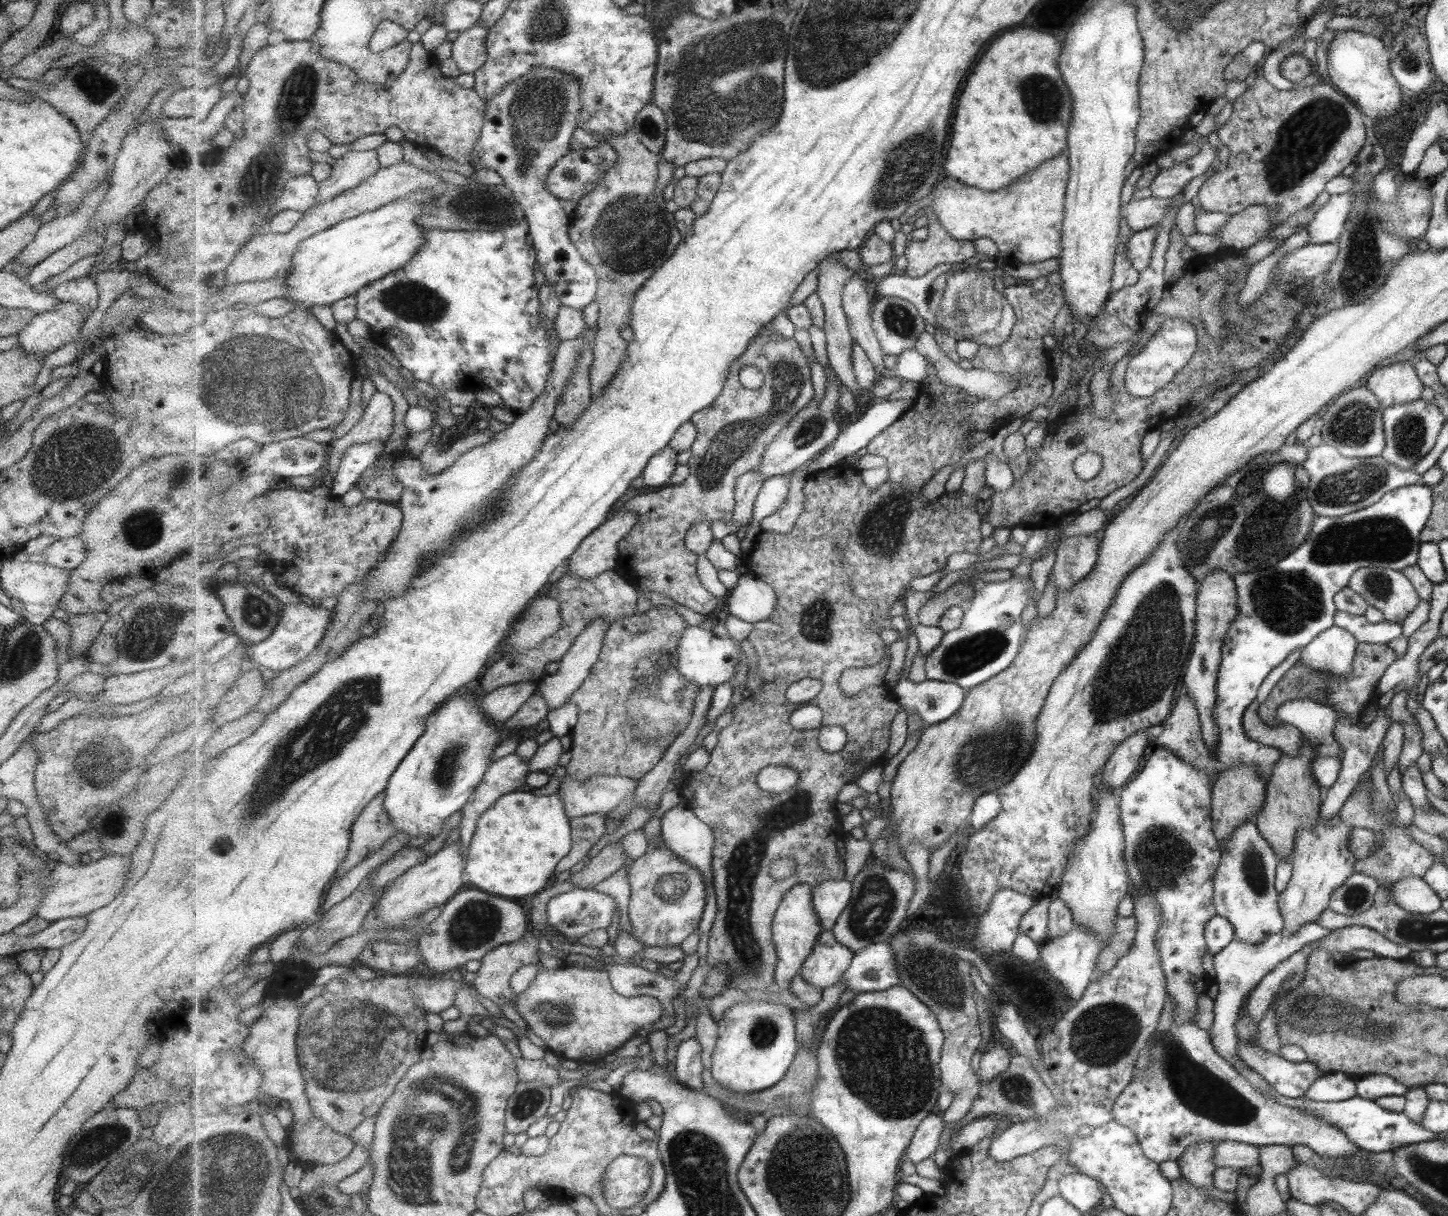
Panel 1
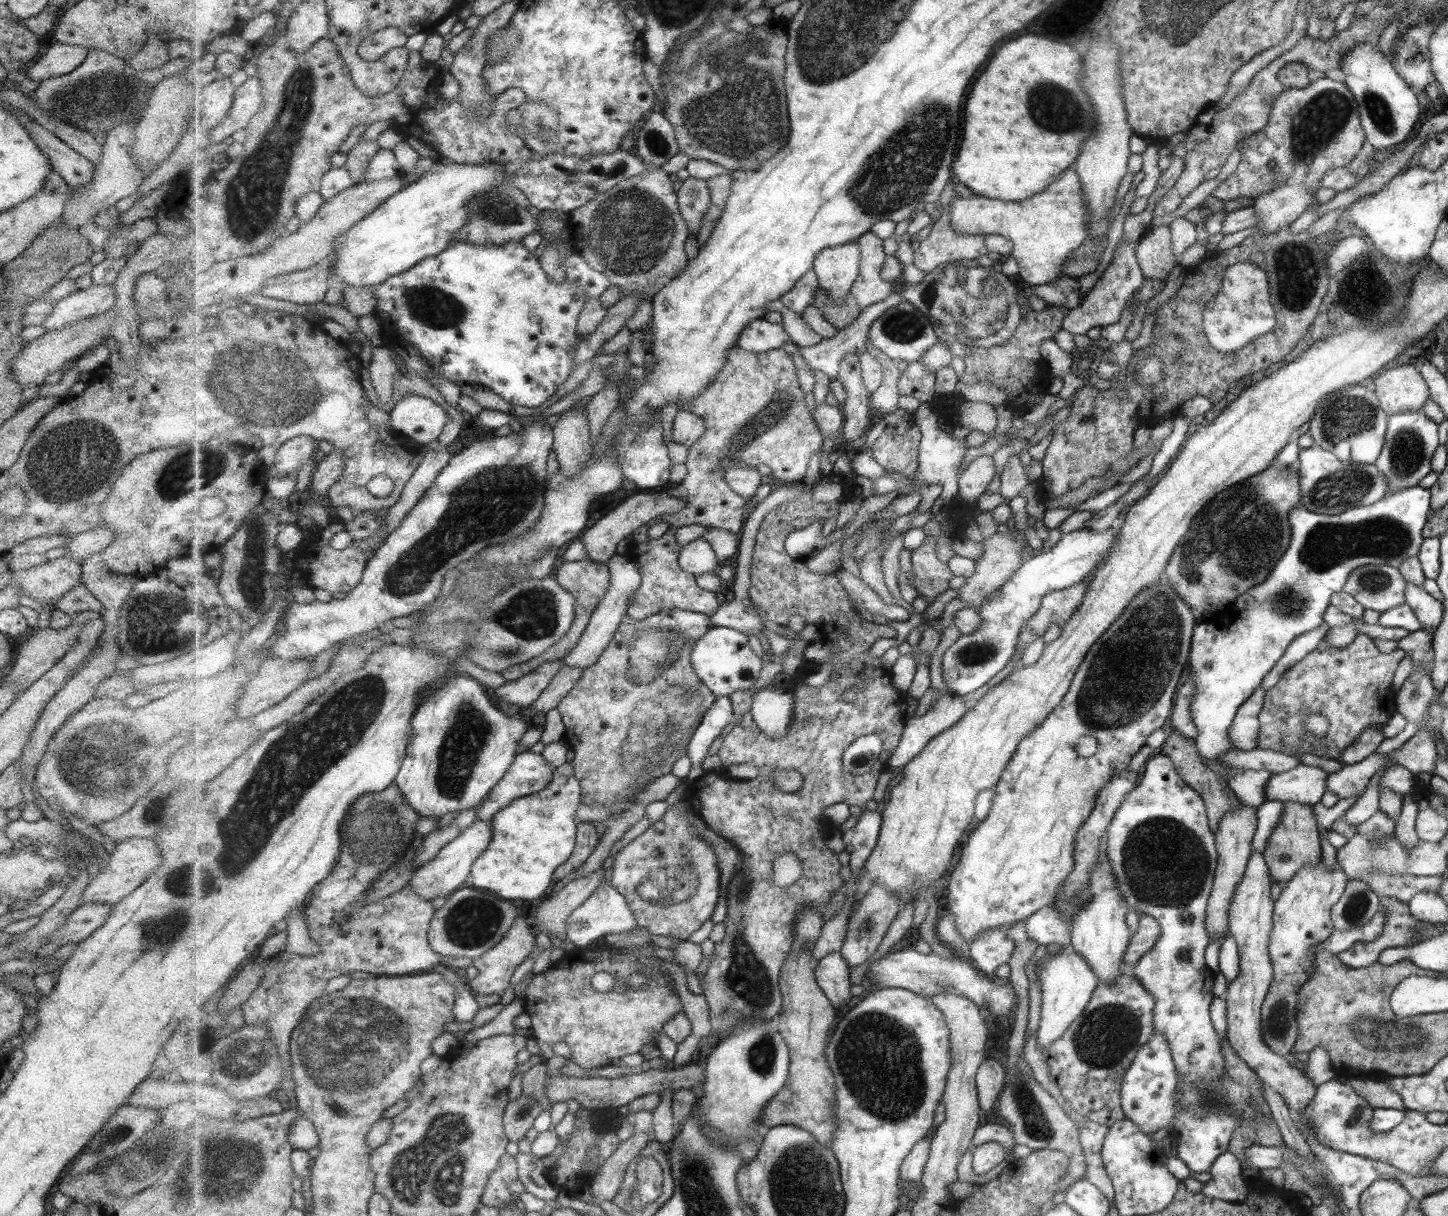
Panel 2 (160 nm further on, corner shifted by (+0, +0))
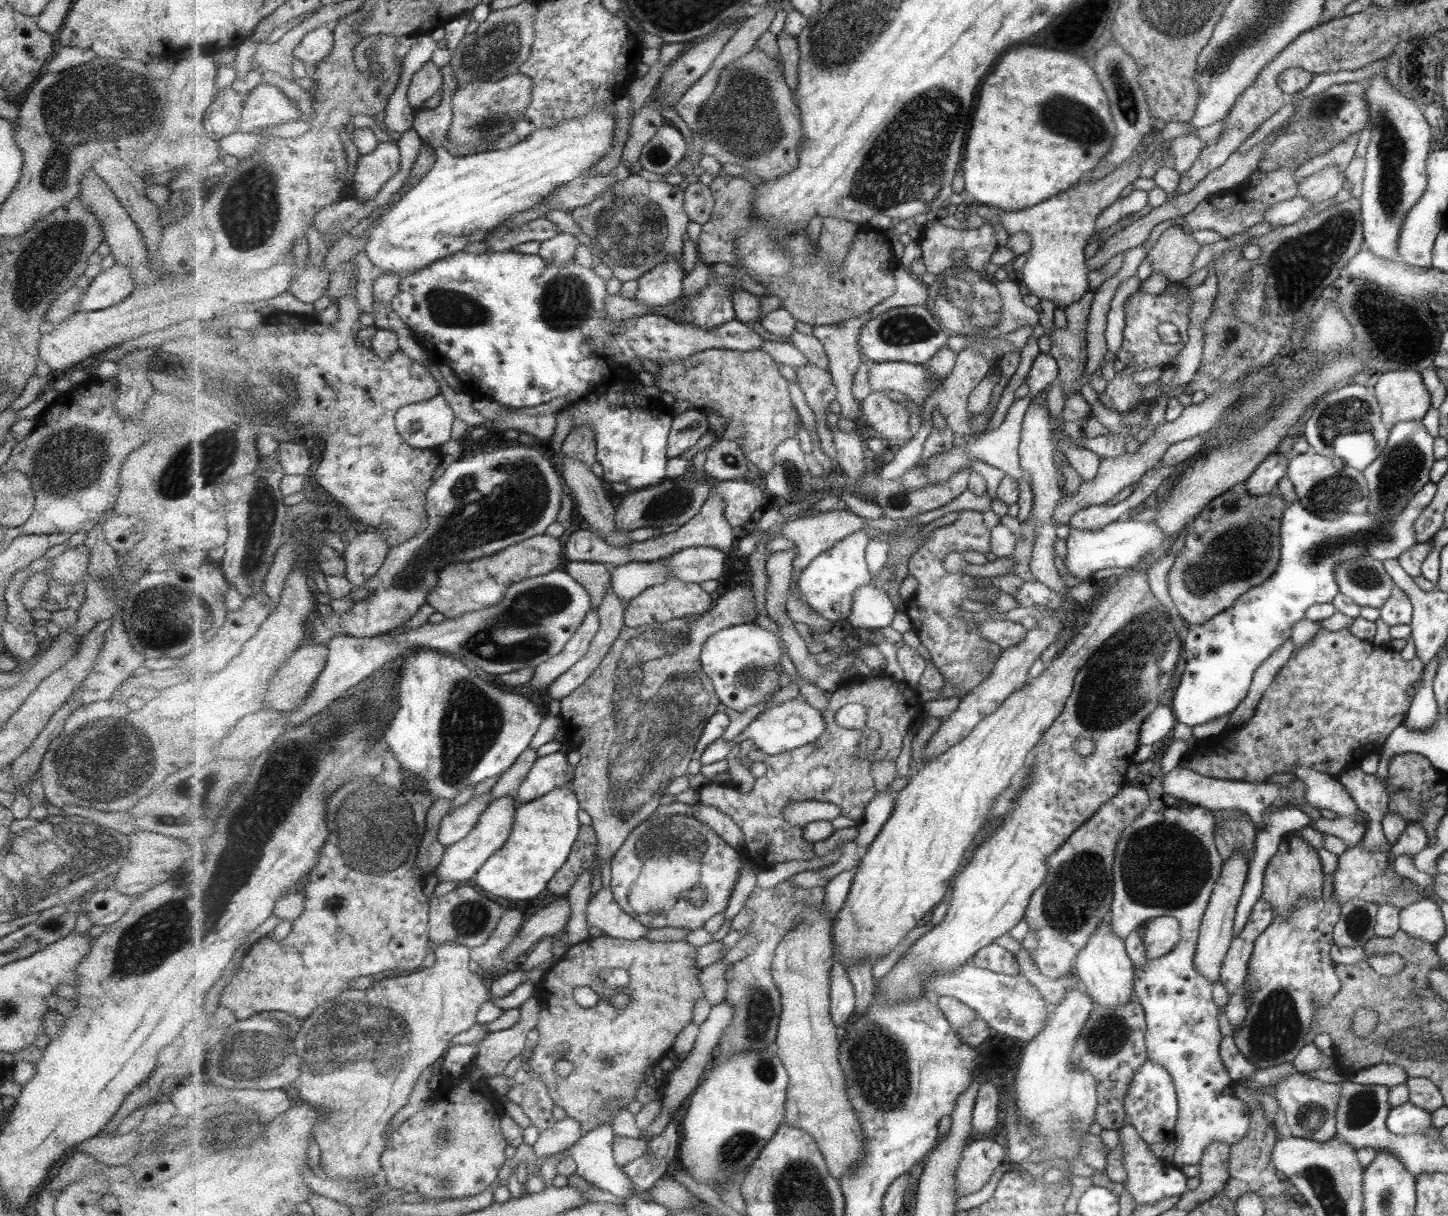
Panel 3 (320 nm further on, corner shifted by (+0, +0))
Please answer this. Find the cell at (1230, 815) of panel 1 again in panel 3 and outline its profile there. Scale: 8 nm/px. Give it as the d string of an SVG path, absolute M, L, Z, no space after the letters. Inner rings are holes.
M1235 851L1225 863L1222 863L1221 874L1211 891L1210 900L1207 903L1206 912L1203 914L1201 926L1198 928L1198 940L1196 954L1194 956L1195 969L1209 980L1212 985L1221 979L1221 968L1226 952L1233 942L1234 913L1237 911L1238 900L1242 896L1242 886L1246 882L1249 870L1246 854Z

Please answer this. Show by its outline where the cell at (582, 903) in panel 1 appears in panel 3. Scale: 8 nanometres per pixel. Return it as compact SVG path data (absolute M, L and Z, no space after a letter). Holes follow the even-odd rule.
M610 887L601 888L590 900L587 910L587 926L599 928L605 935L625 940L641 940L651 933L615 900Z

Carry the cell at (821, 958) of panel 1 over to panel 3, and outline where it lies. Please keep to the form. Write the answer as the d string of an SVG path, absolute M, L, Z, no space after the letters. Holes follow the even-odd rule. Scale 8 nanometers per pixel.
M839 962L832 970L832 1003L830 1013L838 1026L848 1023L855 1012L856 992L848 971Z

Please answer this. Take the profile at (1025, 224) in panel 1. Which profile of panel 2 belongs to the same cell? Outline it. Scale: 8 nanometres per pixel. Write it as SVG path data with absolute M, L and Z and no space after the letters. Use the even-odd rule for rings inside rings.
M1070 166L1049 186L1045 187L1038 195L1030 196L1025 200L1003 201L974 194L973 197L957 197L951 204L951 224L954 231L968 235L1001 235L1003 238L1011 241L1012 249L1009 255L1012 256L1018 264L1018 275L1021 281L1027 282L1030 286L1041 286L1053 282L1058 276L1062 276L1062 266L1076 248L1082 246L1082 243L1088 238L1088 220L1090 214L1088 208L1083 202L1082 188L1078 179L1078 173Z

